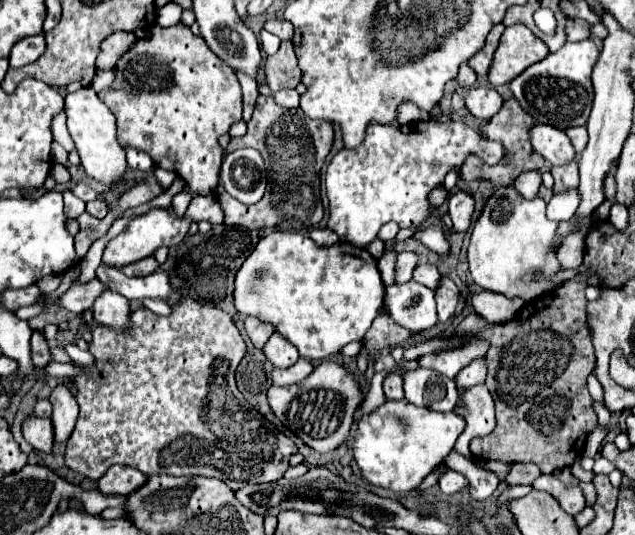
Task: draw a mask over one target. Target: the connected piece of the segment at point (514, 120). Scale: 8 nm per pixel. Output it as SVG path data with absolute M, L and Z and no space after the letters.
M507 99L503 103L499 113L495 117L491 117L491 121L483 127L483 137L485 139L493 139L497 143L501 143L505 147L505 159L503 163L495 165L495 167L479 167L479 159L477 157L469 157L461 169L461 179L463 181L473 181L475 177L483 177L483 179L491 179L497 185L511 185L513 179L521 173L521 171L531 171L531 169L541 169L545 165L545 159L533 151L531 143L529 143L529 127L533 125L533 117L529 113L525 113L521 109L521 105L517 103L517 99Z

